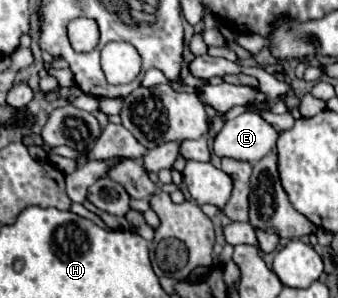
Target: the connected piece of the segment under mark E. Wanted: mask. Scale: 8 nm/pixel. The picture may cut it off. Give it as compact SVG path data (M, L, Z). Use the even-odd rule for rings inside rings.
M243 113L223 125L215 137L215 153L219 157L255 163L275 149L277 137L279 131L259 113Z

